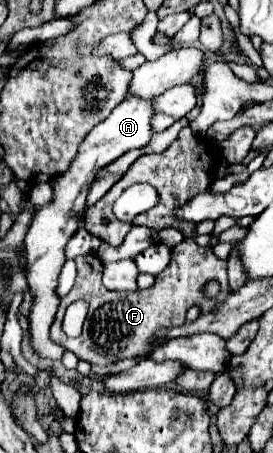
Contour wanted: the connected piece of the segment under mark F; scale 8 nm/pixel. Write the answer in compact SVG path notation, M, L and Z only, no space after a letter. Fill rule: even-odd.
M184 240L171 250L172 258L166 270L156 274L154 286L148 290L140 290L140 294L126 294L126 292L112 292L102 286L102 262L98 260L96 254L86 254L78 256L78 276L76 284L72 290L62 298L56 320L50 330L50 338L64 346L66 350L74 352L80 360L86 360L96 366L108 366L114 364L116 360L132 358L150 342L150 334L154 330L162 330L166 326L180 326L186 318L186 312L190 306L200 304L202 310L212 310L222 298L230 293L228 276L226 276L226 260L220 260L214 256L210 248L200 248L194 240ZM216 280L220 284L220 294L216 298L204 296L204 286L206 282ZM74 300L86 300L90 304L88 318L84 324L84 330L78 338L68 338L64 332L60 332L62 316L64 310L74 302Z

